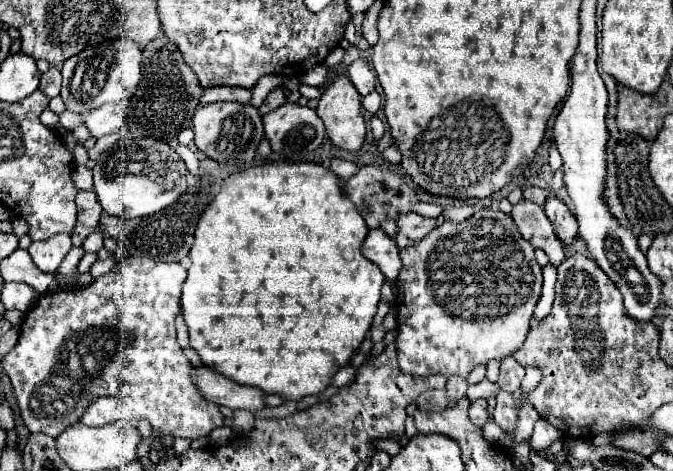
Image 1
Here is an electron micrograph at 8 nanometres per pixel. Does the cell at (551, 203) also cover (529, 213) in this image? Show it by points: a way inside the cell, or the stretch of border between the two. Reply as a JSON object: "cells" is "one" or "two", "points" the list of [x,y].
{"cells":"two","points":[[543,208],[545,210],[546,216],[550,219],[550,222],[552,223],[556,236],[564,245]]}

